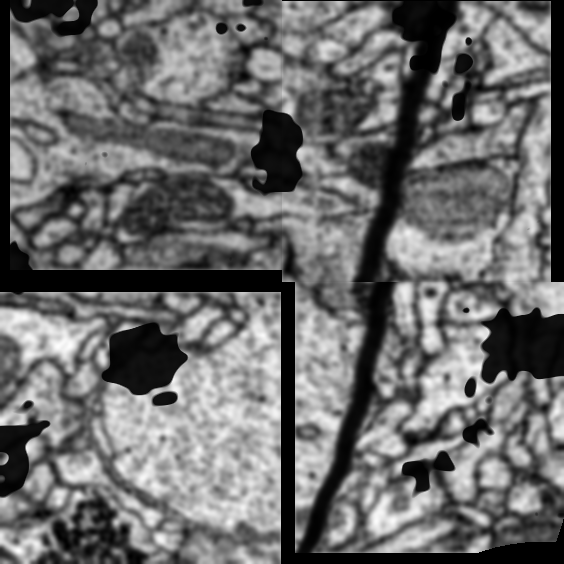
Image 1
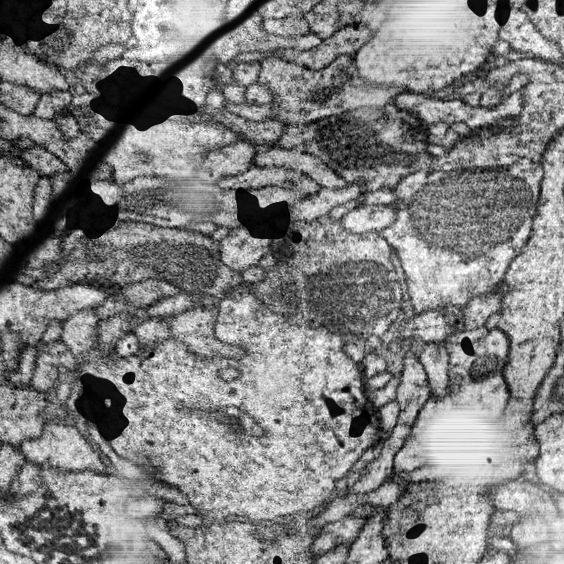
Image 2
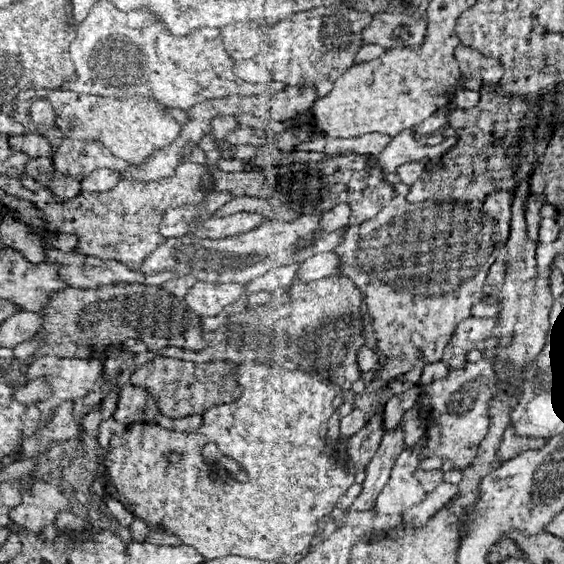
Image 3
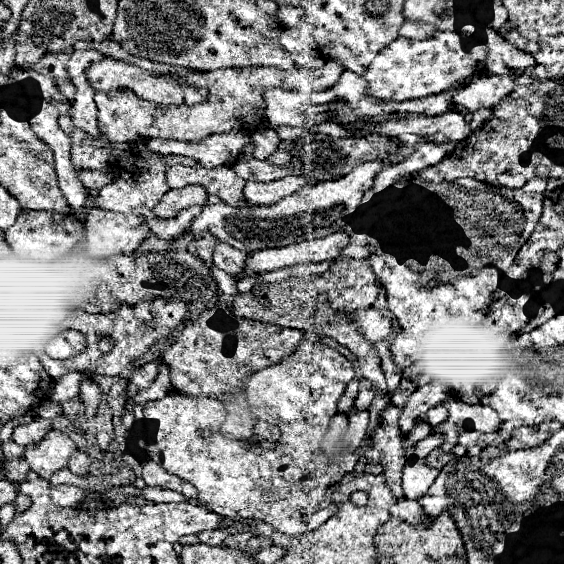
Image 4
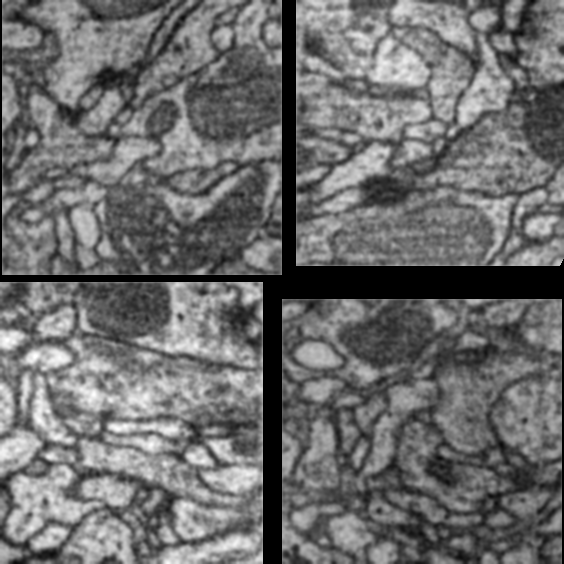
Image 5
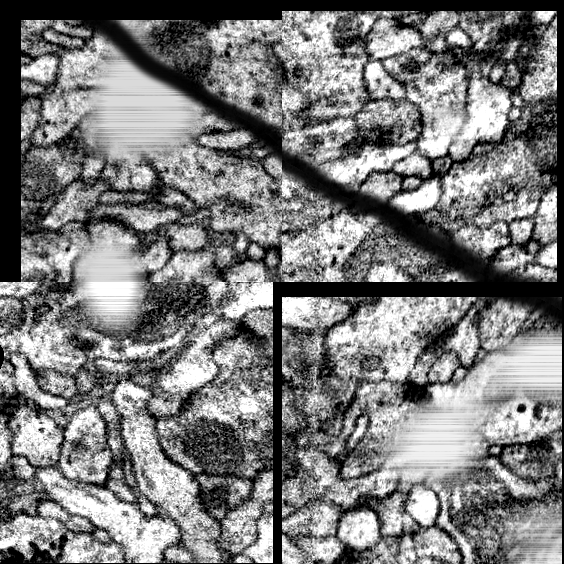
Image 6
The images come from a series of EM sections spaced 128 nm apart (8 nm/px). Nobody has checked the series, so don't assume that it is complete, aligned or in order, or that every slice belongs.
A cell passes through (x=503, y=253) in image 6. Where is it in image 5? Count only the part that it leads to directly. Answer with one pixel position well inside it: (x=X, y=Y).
(x=539, y=227)

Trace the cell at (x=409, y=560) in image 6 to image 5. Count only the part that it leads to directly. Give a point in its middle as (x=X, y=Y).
(x=64, y=232)

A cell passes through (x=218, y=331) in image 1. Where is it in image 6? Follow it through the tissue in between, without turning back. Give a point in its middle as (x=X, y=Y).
(x=238, y=425)

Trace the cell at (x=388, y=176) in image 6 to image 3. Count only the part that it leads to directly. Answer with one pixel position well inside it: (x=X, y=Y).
(x=244, y=257)

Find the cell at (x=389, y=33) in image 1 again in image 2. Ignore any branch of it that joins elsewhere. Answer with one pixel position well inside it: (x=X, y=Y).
(x=348, y=40)

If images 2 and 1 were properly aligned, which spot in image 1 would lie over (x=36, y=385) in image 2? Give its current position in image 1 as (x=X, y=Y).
(x=63, y=417)

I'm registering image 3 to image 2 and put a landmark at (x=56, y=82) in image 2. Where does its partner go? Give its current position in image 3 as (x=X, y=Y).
(x=0, y=115)

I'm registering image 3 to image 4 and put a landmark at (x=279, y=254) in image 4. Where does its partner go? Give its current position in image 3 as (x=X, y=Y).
(x=247, y=289)

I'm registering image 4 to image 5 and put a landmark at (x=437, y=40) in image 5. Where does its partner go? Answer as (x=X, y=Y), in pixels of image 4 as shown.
(x=443, y=38)

